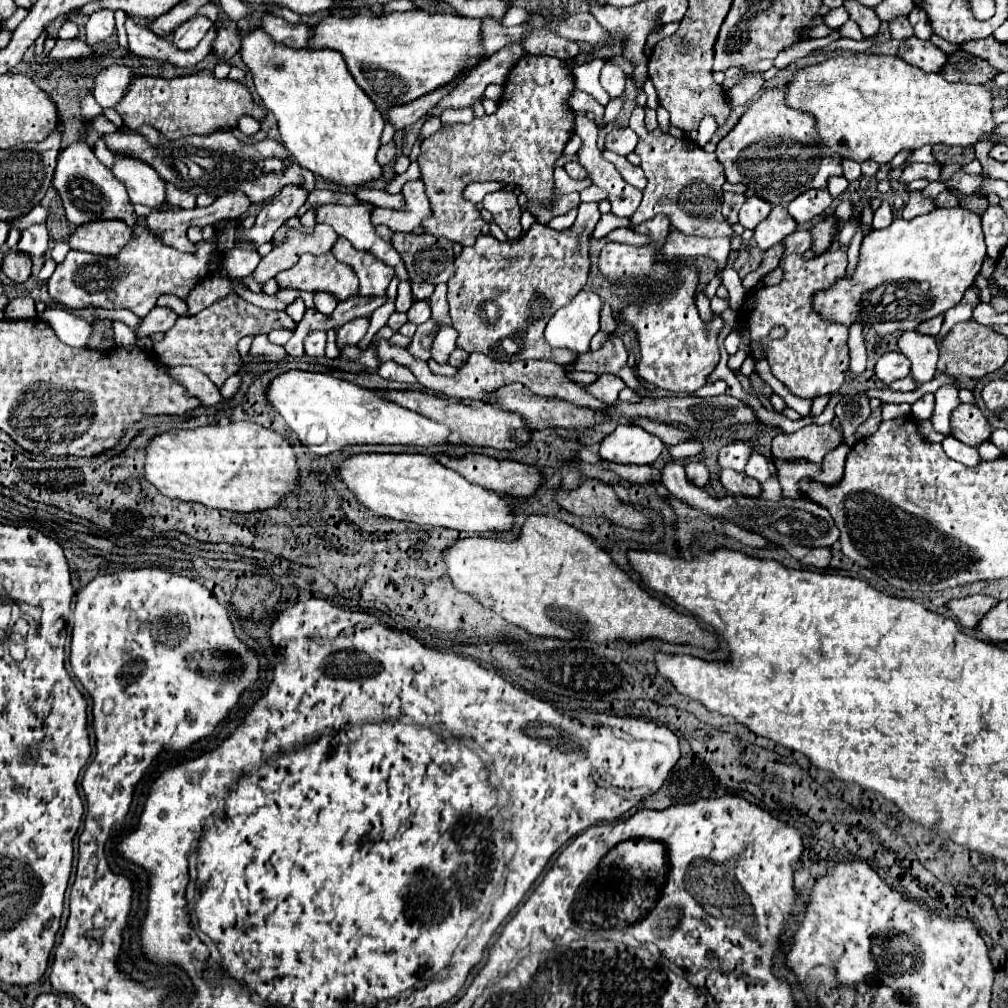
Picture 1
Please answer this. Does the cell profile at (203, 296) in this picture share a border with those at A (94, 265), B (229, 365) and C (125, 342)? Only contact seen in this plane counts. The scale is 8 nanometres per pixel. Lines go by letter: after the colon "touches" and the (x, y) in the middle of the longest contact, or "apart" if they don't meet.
A: touches (197, 284)
B: touches (212, 304)
C: apart

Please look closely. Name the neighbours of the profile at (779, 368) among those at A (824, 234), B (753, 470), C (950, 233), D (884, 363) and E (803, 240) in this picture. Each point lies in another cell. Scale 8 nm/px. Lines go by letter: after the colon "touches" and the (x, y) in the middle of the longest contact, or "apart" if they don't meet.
A: touches (823, 252)
B: apart
C: touches (818, 314)
D: apart
E: touches (792, 254)

